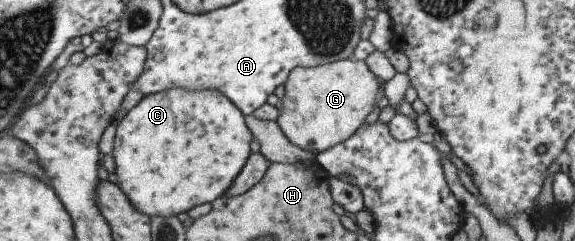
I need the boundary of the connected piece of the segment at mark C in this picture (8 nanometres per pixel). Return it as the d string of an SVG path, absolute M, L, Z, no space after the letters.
M165 90L141 97L117 122L110 154L118 187L129 204L149 218L167 218L175 217L179 212L187 212L199 204L212 203L225 194L249 156L251 139L241 112L215 90Z

